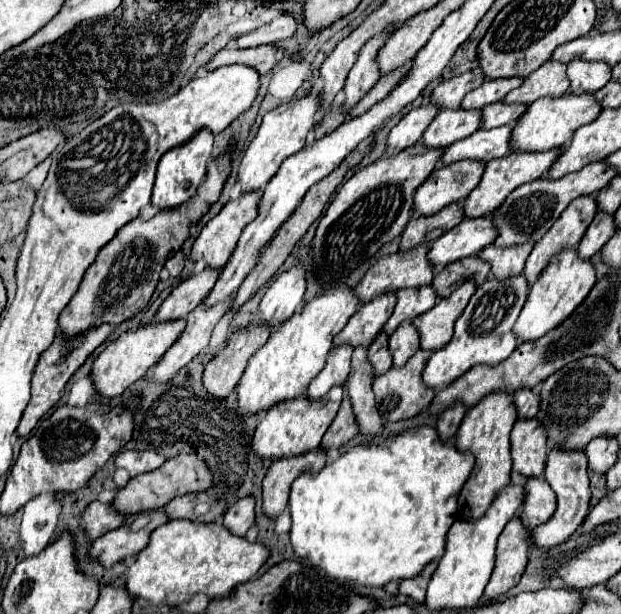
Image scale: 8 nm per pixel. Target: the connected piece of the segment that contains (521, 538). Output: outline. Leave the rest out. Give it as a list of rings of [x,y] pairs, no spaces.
[[[517,516],[503,528],[497,540],[497,556],[495,568],[485,586],[485,598],[497,598],[511,590],[527,564],[527,548],[529,548],[529,530],[517,520]]]

